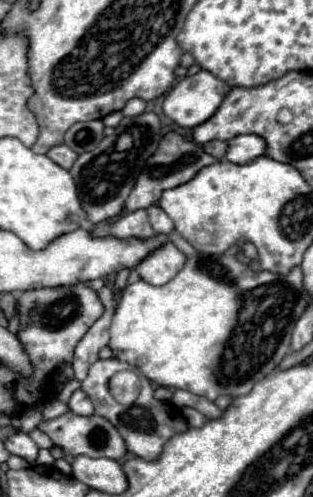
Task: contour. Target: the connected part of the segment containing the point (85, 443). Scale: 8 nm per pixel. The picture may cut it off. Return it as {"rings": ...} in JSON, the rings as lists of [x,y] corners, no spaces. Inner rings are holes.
{"rings":[[[66,412],[54,420],[42,420],[38,428],[50,436],[50,440],[64,450],[64,454],[70,456],[88,456],[88,458],[112,458],[120,460],[128,450],[126,442],[122,442],[122,436],[118,430],[114,430],[112,422],[106,422],[106,418],[92,414],[92,416],[78,416],[74,412]]]}

